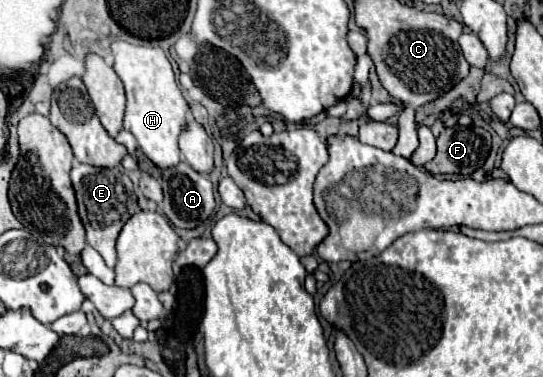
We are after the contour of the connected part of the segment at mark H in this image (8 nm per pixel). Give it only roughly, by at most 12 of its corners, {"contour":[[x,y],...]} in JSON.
{"contour":[[113,41],[123,127],[161,169],[181,161],[187,101],[161,49]]}

